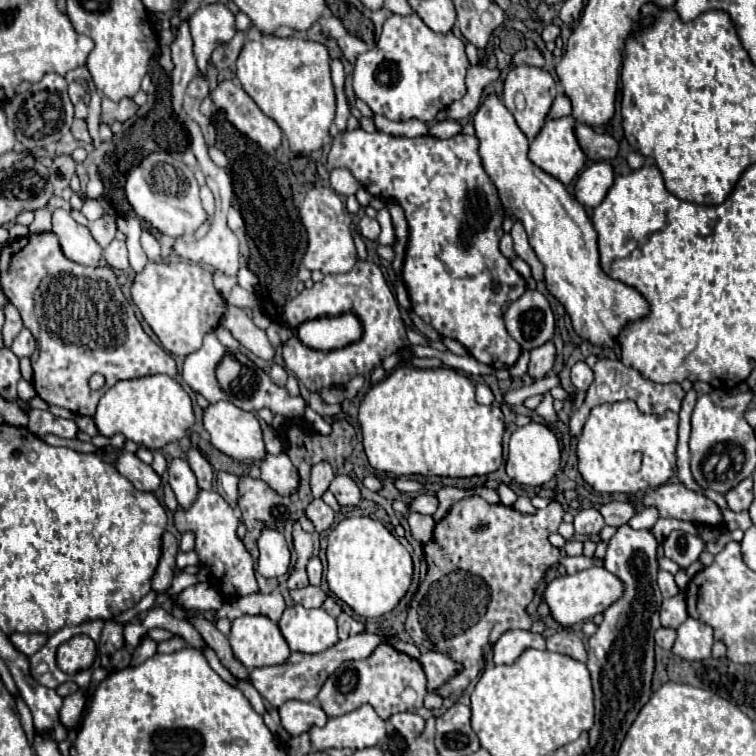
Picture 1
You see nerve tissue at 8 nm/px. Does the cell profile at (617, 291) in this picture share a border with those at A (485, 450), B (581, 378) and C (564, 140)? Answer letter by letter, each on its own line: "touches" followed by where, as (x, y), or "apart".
A: apart
B: apart
C: touches (541, 168)

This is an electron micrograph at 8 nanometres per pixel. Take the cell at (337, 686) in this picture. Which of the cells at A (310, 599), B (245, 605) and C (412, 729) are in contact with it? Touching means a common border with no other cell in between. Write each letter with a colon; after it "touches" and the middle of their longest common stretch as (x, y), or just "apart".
A: apart
B: apart
C: touches (401, 711)

